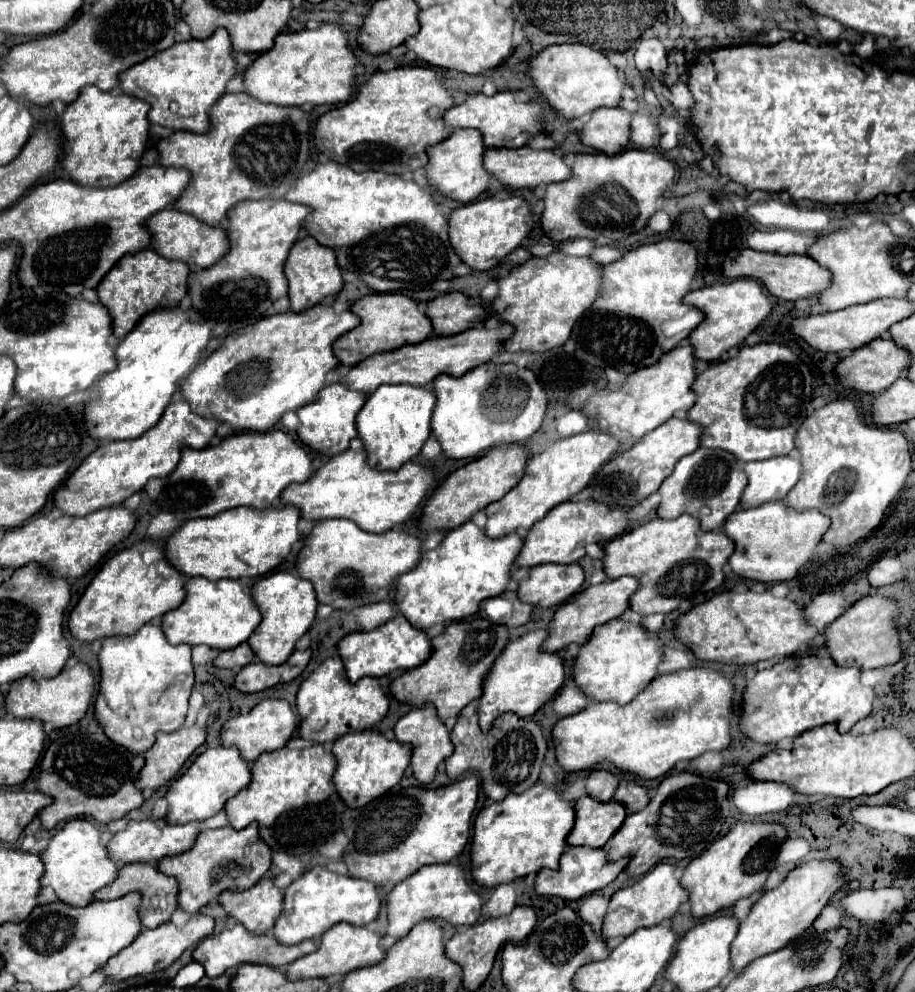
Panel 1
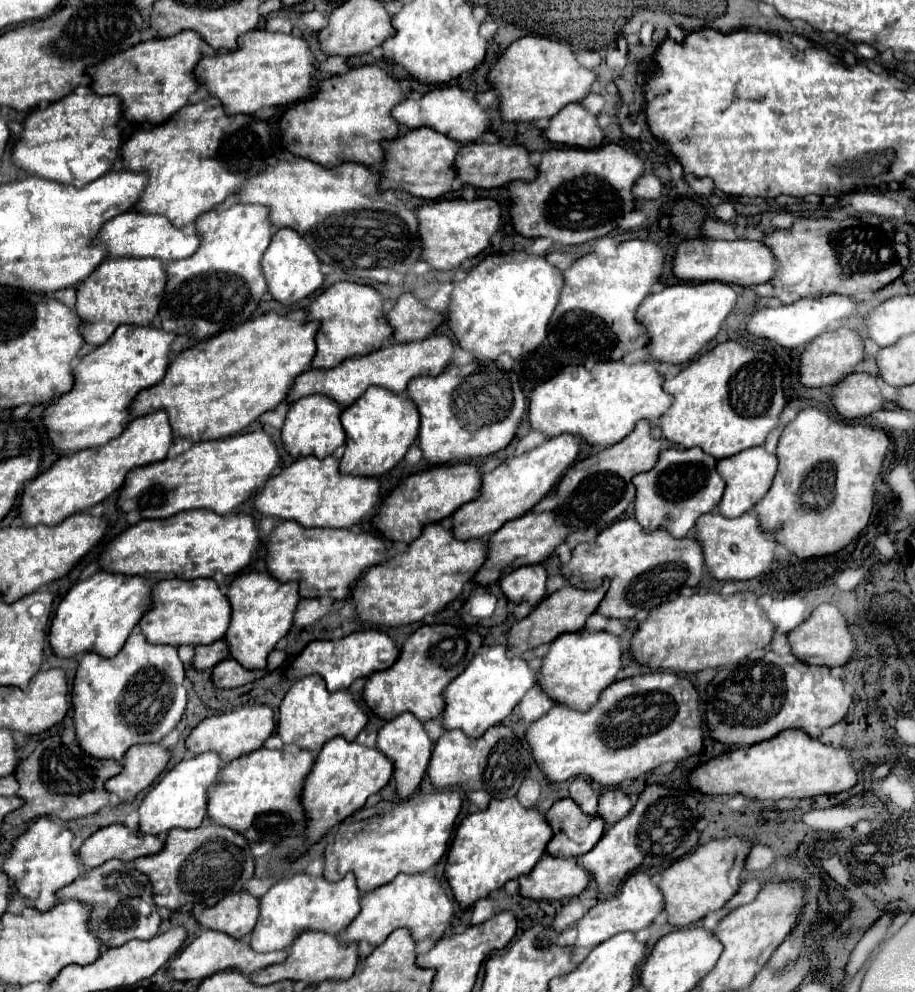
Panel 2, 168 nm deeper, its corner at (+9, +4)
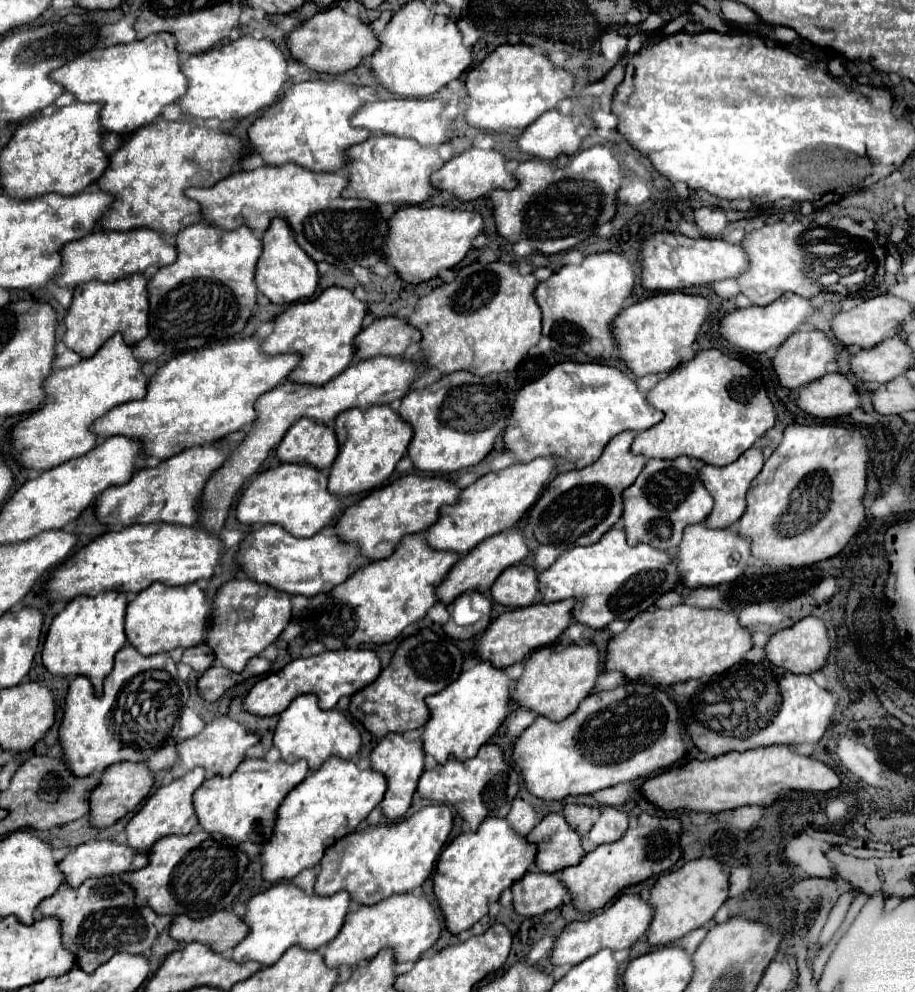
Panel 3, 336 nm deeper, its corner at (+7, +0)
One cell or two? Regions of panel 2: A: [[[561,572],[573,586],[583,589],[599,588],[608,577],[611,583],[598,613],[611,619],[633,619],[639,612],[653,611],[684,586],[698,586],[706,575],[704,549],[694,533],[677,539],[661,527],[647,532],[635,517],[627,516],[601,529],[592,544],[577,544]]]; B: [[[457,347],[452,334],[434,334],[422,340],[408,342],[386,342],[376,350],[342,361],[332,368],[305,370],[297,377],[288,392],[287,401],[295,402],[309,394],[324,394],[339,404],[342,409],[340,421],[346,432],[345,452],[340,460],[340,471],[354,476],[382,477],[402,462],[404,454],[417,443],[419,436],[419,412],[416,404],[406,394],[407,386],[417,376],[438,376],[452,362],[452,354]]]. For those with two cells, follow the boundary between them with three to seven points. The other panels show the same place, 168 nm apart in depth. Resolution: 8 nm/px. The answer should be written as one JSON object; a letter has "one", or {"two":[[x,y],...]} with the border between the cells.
{"A":"one","B":{"two":[[405,394],[394,392],[385,387],[370,385],[350,405],[342,409]]}}

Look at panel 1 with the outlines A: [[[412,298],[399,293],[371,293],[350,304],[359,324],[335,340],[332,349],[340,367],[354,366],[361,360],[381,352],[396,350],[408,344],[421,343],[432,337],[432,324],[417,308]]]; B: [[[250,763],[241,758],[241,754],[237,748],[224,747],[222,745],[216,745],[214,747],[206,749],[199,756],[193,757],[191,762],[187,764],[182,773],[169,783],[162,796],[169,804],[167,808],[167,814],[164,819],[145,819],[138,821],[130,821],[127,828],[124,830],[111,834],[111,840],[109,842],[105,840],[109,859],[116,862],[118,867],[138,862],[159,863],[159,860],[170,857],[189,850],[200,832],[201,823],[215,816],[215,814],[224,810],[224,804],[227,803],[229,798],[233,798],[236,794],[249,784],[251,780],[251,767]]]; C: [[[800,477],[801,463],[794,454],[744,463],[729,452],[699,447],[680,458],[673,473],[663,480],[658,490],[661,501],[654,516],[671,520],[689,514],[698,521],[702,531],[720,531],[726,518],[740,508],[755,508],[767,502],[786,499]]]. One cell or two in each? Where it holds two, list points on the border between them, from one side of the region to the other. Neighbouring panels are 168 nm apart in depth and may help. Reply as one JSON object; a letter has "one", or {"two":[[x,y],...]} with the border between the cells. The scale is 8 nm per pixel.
{"A":"one","B":{"two":[[163,819],[169,823],[188,823],[192,821],[200,823]]},"C":{"two":[[744,463],[742,471],[746,476],[746,481],[740,496],[739,504],[741,507]]}}

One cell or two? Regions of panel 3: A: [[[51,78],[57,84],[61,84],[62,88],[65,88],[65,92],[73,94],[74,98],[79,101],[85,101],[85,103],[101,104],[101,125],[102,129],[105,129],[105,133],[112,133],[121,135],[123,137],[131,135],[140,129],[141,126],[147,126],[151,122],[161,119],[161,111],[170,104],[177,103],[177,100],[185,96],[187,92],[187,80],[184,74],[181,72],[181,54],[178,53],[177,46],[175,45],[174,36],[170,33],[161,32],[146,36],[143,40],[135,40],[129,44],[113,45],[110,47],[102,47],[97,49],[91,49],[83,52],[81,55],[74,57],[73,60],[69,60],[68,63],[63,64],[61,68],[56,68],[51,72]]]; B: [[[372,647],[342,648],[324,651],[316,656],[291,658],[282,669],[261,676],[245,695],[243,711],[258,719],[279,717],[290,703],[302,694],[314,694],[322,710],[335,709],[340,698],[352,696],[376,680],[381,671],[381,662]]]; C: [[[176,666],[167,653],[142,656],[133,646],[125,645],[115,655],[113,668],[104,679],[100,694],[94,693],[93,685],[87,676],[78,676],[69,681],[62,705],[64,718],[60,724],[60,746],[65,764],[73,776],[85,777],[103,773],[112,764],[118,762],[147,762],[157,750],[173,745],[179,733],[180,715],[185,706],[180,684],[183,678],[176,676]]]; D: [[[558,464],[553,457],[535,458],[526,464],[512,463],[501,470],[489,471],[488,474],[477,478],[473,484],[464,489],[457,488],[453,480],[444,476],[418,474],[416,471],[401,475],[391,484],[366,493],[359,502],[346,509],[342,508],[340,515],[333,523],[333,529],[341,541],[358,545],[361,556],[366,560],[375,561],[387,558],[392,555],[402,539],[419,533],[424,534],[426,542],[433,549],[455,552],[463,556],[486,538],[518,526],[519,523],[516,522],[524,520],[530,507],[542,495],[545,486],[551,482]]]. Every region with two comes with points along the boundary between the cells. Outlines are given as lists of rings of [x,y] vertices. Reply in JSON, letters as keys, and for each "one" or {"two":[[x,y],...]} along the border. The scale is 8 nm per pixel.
{"A":"one","B":"one","C":"one","D":{"two":[[461,489],[454,503],[444,504],[439,509],[436,521],[425,534]]}}

